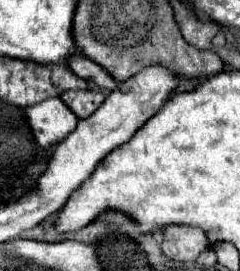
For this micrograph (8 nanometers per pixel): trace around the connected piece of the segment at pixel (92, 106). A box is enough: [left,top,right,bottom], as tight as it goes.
[61,90,105,118]

